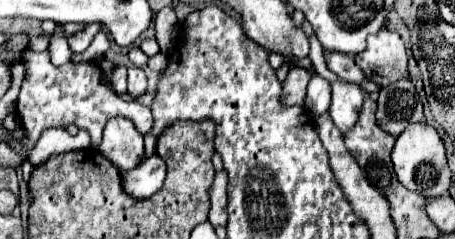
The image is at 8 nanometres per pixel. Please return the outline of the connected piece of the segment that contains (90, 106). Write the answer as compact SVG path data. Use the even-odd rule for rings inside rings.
M24 50L22 56L26 60L28 72L22 82L20 96L16 100L16 110L20 116L20 124L26 132L26 138L22 140L24 150L30 150L46 128L66 128L68 124L76 124L78 128L88 130L92 142L100 144L106 122L116 116L132 120L142 136L150 132L150 124L154 124L150 108L140 104L138 100L124 100L122 96L118 96L110 86L106 86L102 70L96 64L84 62L84 64L64 64L56 68L50 62L50 58L40 58L40 54L36 52Z

